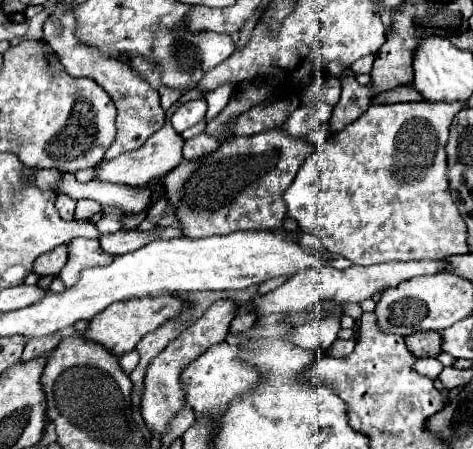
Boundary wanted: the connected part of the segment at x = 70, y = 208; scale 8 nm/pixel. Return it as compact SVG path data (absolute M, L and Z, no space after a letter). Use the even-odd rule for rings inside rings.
M57 195L57 209L59 209L59 215L65 219L65 221L71 221L73 219L73 211L75 211L75 199L71 199L69 195Z

